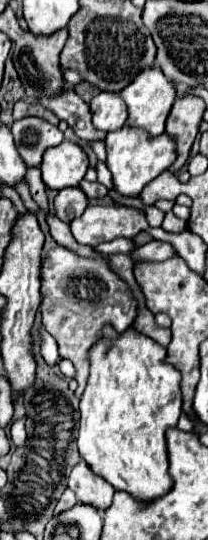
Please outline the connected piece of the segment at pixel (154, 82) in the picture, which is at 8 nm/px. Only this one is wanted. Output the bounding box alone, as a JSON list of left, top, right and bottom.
[119,66,177,138]

